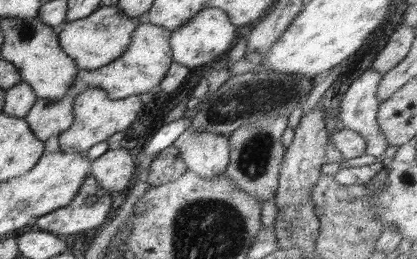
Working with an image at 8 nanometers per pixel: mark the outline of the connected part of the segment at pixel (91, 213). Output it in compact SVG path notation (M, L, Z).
M89 175L85 177L77 195L65 207L56 209L43 217L38 217L35 223L39 229L60 237L73 235L73 233L78 235L89 229L103 227L103 224L108 223L109 212L111 211L113 211L111 210L111 193L106 192L96 179Z

